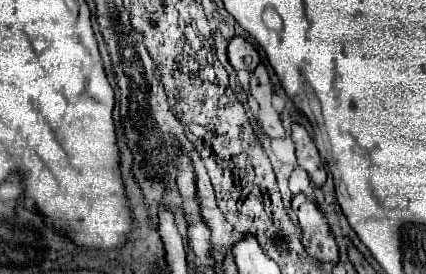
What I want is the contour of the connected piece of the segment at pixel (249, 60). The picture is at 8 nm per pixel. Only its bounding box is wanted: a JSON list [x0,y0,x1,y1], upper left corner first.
[227,37,259,71]

